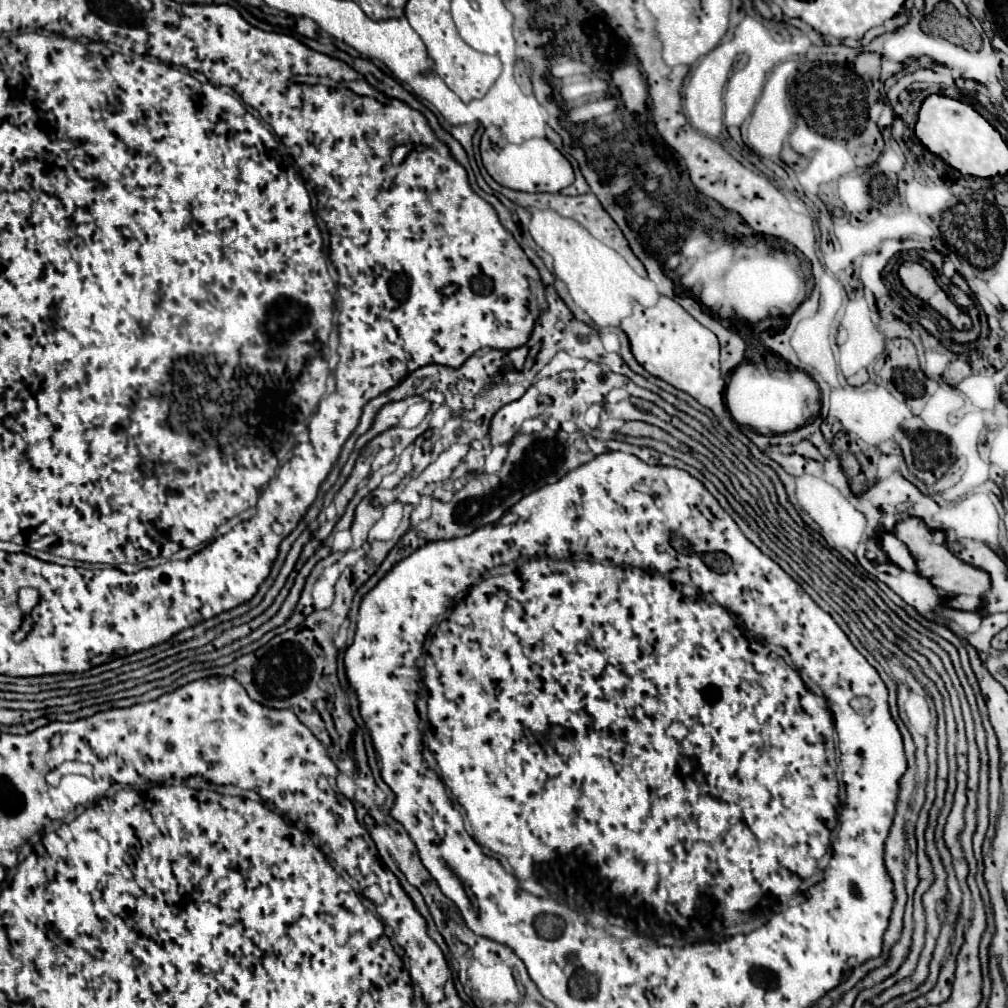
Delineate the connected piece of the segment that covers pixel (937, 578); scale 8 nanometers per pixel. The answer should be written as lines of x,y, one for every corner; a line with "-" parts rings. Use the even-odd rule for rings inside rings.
909,516
901,520
895,526
895,536
907,544
911,554
917,560
919,574
929,578
937,588
941,588
945,594
973,594
973,596
983,596
989,590
989,574
985,570
977,570
975,566
969,566
967,562
961,562
947,546
937,546
933,542
931,530
925,526
921,518

